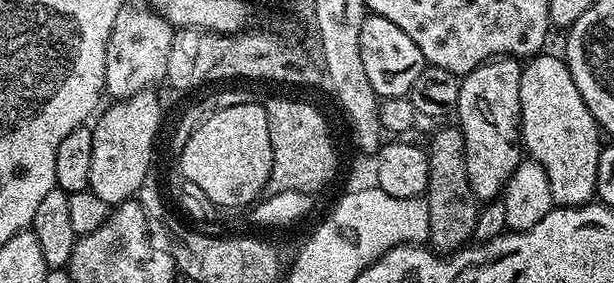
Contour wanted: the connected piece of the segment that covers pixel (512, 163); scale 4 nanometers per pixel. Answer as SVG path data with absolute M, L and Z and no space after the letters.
M501 57L462 74L459 83L455 113L465 139L467 178L478 200L483 203L496 200L502 194L521 160L519 112L522 70L523 65L516 58Z

